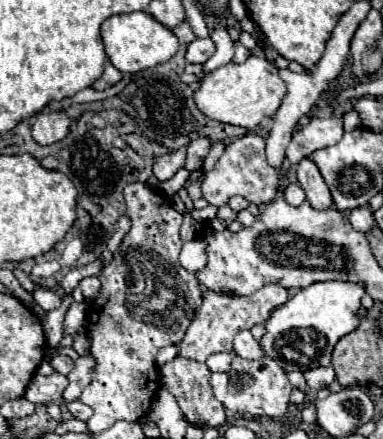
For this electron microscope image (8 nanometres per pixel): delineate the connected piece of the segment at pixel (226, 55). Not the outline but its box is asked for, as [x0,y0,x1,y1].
[203,27,235,73]

